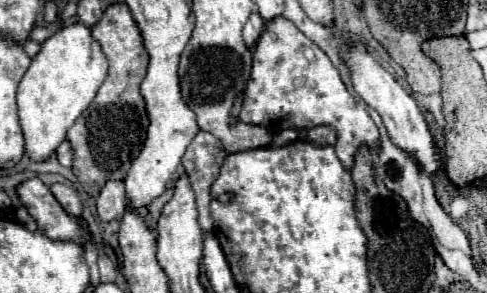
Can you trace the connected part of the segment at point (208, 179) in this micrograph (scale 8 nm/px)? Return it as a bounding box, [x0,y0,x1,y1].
[182,130,226,234]

